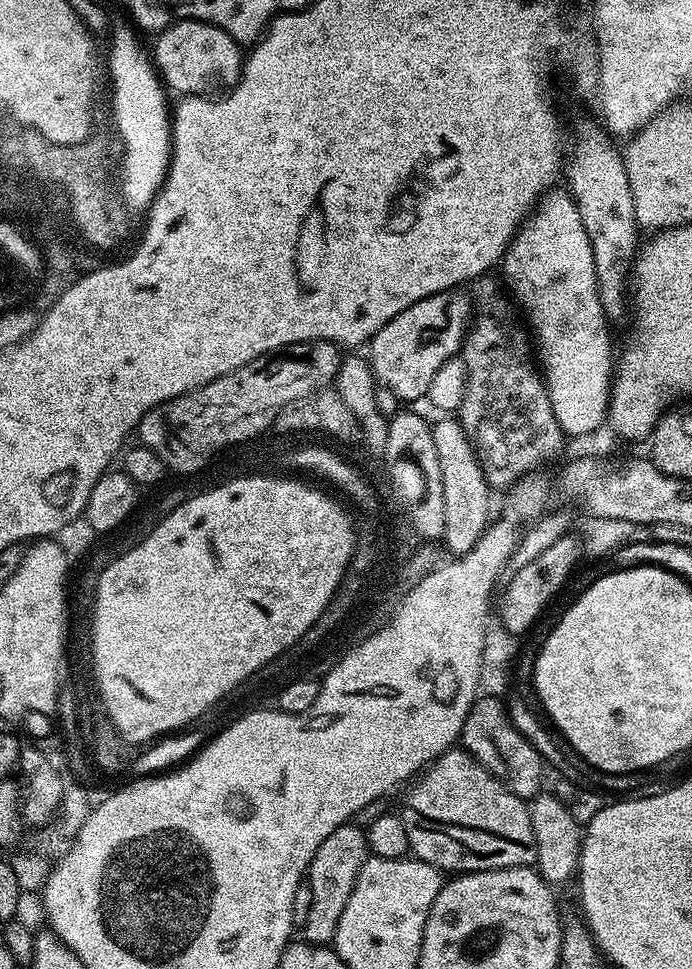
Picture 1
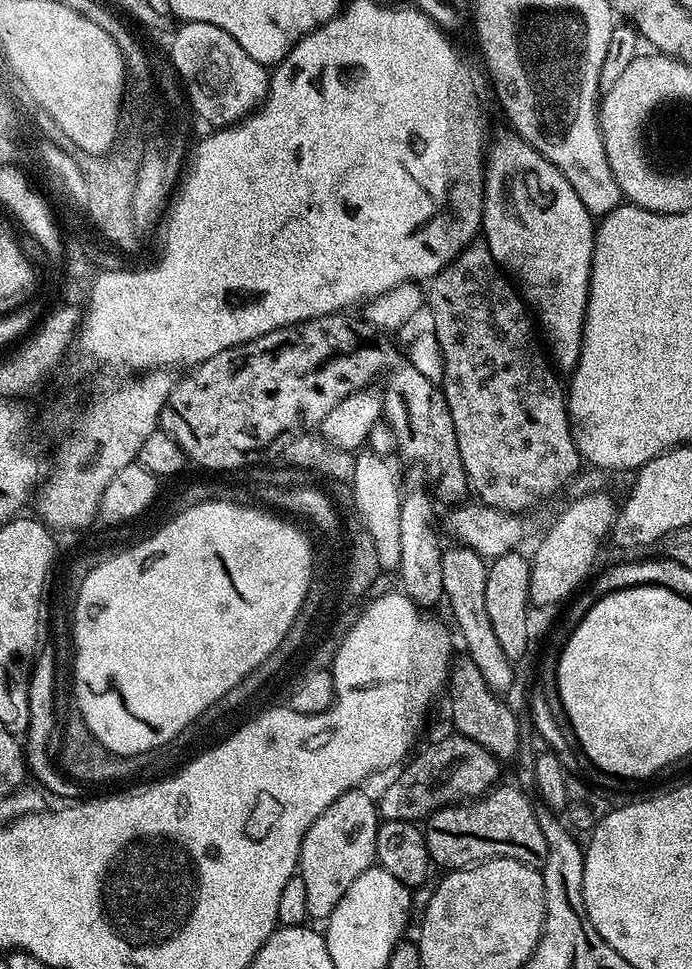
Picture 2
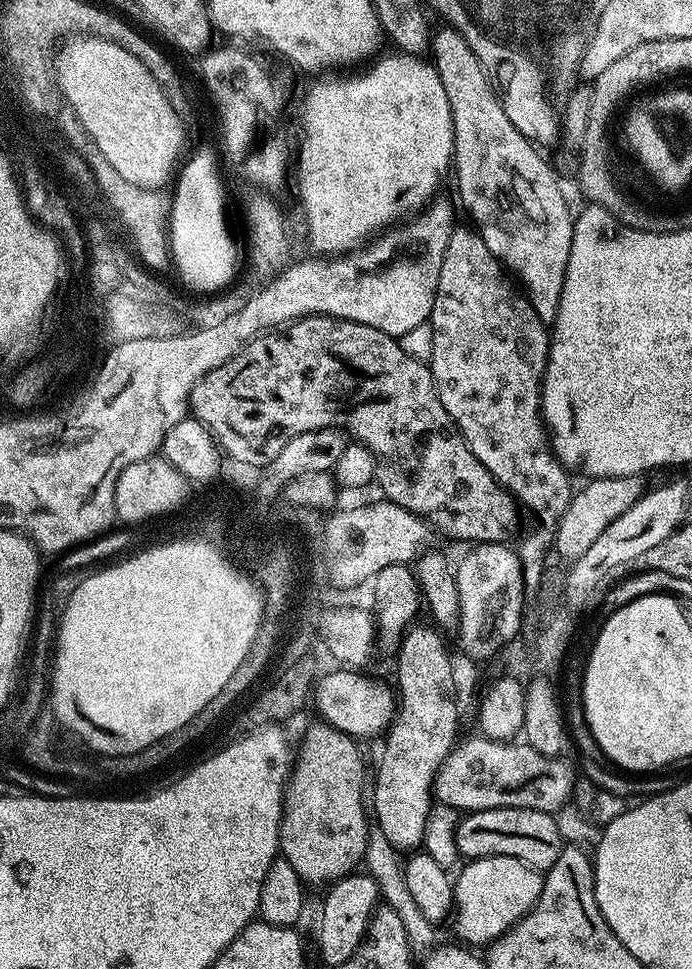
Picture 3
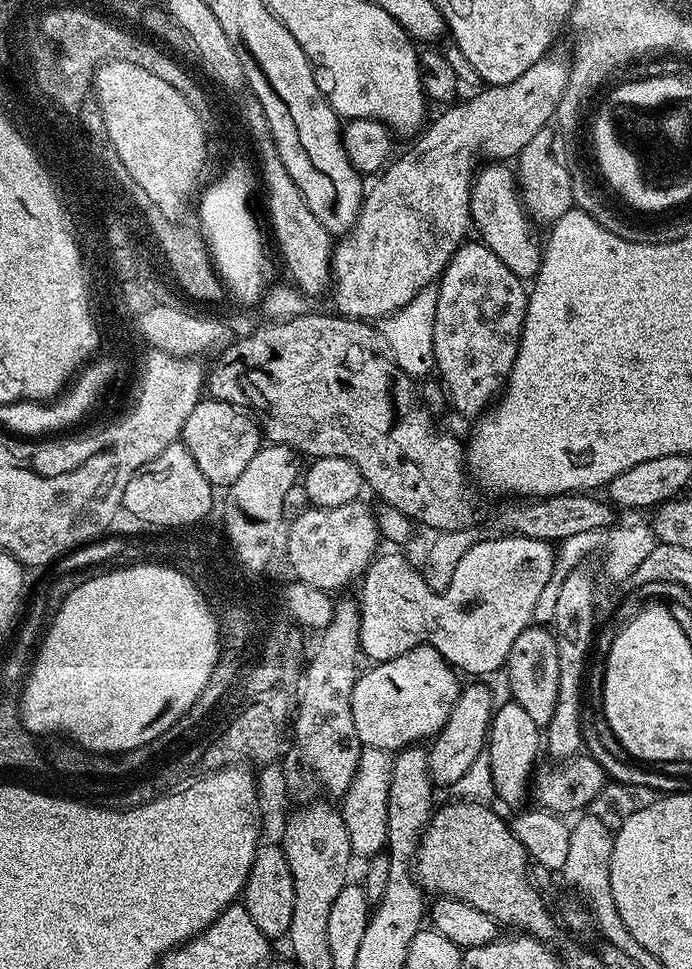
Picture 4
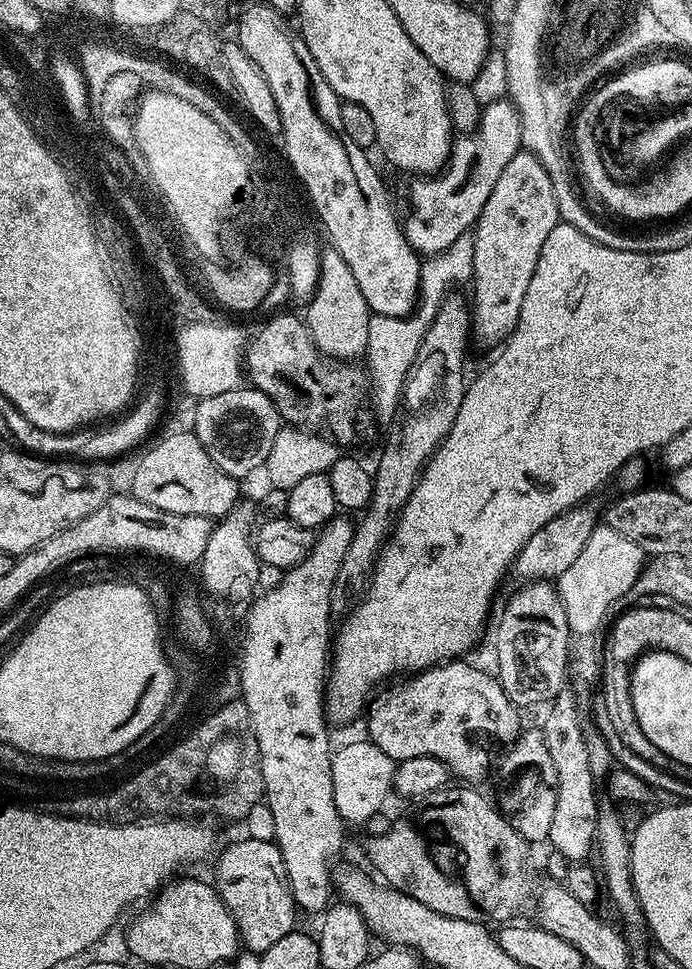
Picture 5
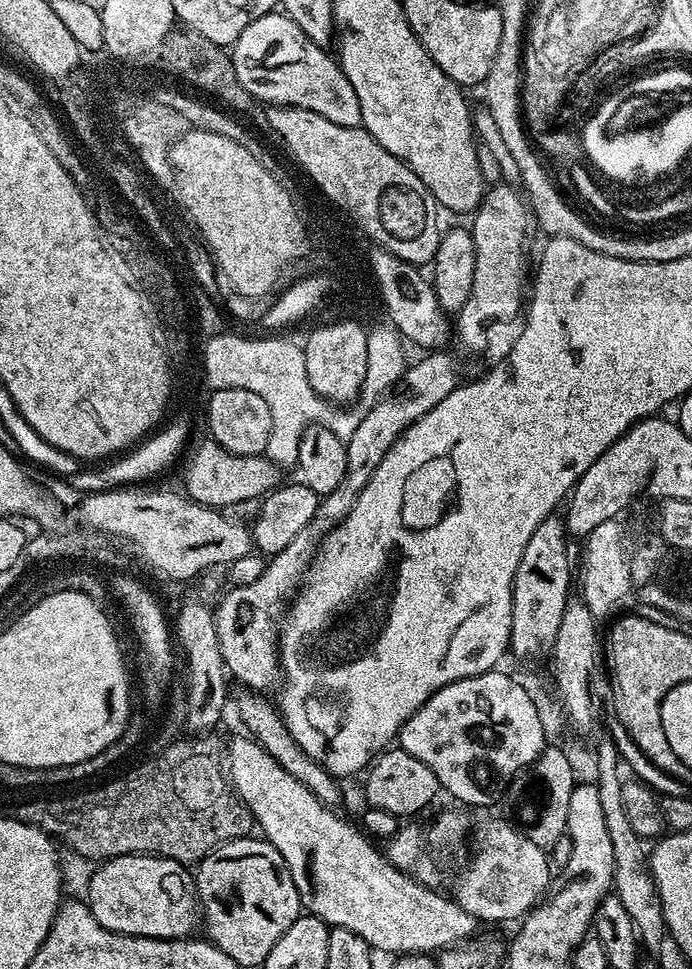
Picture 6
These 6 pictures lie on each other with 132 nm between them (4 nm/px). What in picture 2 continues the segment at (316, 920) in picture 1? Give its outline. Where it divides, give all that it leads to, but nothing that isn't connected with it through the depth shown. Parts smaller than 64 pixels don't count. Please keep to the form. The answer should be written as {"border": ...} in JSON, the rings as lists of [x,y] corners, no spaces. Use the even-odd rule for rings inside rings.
{"border":[[[360,788],[342,793],[314,818],[310,830],[306,830],[306,838],[302,838],[298,865],[298,875],[306,882],[306,910],[313,921],[327,921],[358,874],[376,864],[376,839],[381,823],[377,801]]]}

